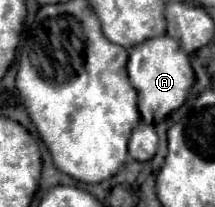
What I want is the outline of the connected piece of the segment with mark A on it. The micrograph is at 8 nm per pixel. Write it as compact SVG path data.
M168 35L148 39L130 49L128 77L130 77L132 87L138 93L138 111L142 115L142 121L152 123L152 125L162 121L172 111L180 109L194 83L190 57L180 49L180 43Z

